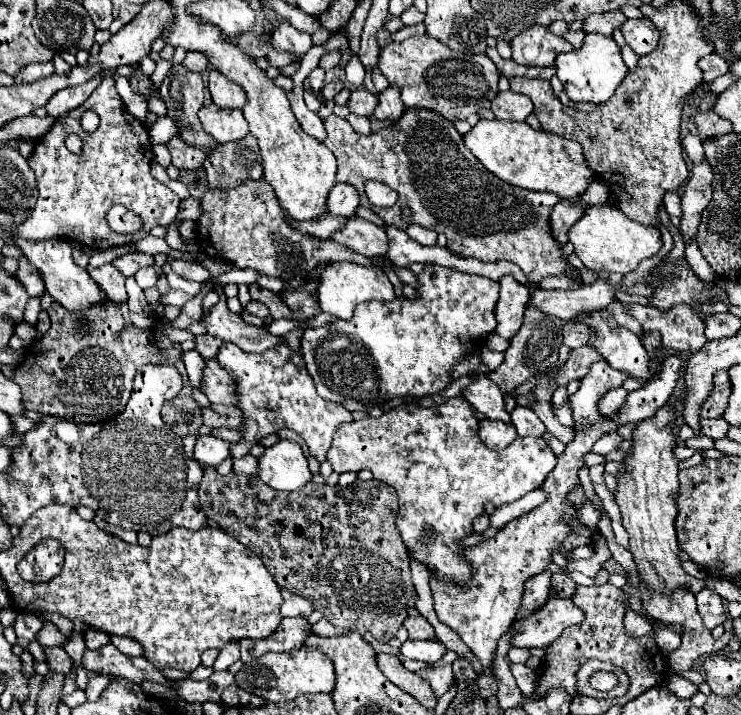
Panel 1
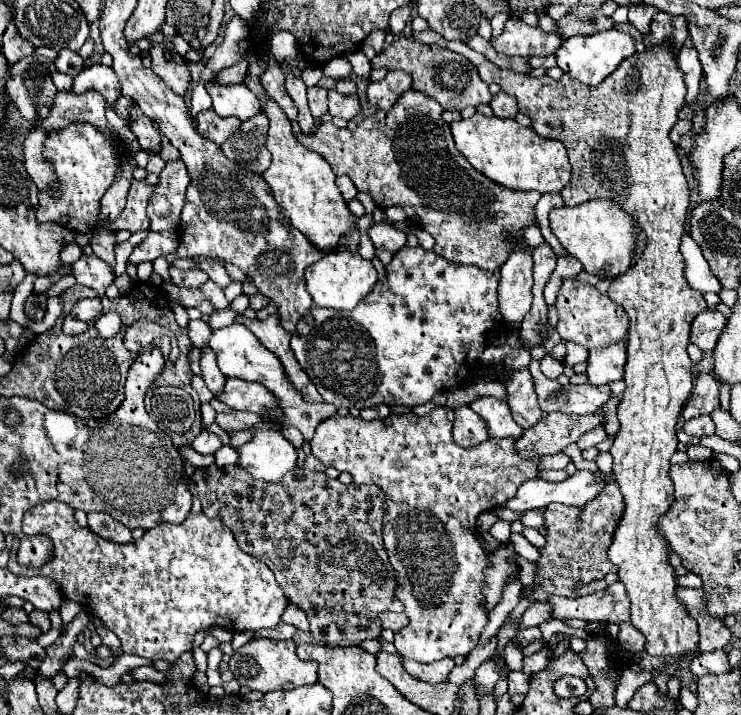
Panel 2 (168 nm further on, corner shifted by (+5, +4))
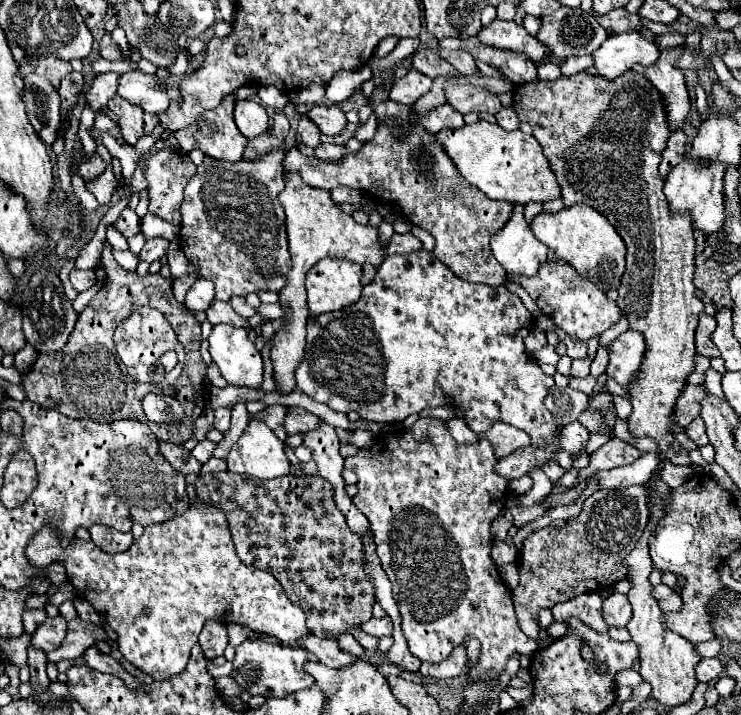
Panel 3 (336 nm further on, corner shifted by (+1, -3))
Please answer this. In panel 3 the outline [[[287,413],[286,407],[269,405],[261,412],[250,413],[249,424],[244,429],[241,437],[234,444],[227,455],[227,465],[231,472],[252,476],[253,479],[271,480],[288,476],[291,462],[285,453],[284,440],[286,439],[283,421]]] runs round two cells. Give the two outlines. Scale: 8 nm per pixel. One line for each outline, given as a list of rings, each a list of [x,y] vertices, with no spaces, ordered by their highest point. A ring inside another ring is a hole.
[[[269,405],[261,412],[250,413],[248,420],[260,420],[265,423],[265,425],[272,429],[272,432],[276,434],[276,436],[284,441],[286,439],[285,427],[283,425],[283,421],[285,418],[285,414],[287,413],[286,407],[279,405]]]
[[[260,420],[248,422],[241,437],[234,444],[227,455],[227,465],[231,472],[252,476],[253,479],[271,480],[282,476],[288,476],[291,469],[291,462],[285,453],[284,441],[279,439],[272,429],[267,427]]]

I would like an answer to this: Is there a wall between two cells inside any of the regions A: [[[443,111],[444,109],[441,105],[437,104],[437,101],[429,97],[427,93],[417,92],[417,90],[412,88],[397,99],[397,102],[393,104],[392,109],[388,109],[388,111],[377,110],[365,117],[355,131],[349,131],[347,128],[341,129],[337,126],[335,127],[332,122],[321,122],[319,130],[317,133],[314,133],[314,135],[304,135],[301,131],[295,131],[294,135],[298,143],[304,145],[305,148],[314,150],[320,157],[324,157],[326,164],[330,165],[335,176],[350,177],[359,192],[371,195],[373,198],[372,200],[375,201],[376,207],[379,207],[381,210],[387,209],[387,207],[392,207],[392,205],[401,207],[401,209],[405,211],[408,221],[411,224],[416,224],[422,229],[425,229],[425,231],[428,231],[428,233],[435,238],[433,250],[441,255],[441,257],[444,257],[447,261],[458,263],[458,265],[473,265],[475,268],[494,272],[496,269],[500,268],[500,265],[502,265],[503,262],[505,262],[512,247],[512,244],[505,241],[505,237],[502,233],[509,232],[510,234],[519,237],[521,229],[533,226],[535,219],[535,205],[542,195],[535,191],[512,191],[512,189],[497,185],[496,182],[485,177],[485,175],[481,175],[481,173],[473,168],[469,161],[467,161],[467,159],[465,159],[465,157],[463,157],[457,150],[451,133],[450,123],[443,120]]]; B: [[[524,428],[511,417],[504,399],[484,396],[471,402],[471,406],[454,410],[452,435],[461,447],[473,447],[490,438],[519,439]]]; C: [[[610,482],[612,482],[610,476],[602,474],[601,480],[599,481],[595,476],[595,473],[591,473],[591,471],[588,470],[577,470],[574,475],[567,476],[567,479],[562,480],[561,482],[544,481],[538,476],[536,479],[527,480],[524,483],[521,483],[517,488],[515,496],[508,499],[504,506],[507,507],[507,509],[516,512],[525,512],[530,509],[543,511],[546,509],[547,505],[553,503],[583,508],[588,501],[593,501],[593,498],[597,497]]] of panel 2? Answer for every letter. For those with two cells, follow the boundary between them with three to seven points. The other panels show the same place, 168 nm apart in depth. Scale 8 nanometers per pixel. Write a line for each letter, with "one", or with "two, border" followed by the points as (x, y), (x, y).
A: one
B: two, border (470, 406), (484, 422), (489, 438)
C: one

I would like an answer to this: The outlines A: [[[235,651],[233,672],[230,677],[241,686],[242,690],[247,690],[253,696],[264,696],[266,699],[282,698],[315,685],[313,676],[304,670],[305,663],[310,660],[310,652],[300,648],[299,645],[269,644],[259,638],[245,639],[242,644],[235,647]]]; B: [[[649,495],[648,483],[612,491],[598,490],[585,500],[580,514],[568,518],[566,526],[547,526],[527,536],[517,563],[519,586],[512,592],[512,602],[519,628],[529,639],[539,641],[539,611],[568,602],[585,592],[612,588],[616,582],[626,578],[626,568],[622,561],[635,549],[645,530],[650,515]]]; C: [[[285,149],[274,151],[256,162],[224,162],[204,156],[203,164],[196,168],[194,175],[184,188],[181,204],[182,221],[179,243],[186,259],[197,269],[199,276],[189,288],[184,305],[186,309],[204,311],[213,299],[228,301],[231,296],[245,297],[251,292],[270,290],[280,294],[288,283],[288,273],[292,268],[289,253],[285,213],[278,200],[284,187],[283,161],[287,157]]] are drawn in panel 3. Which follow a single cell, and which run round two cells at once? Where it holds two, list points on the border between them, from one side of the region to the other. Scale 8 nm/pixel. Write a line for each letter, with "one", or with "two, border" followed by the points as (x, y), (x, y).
A: one
B: one
C: two, border (201, 278), (205, 277), (212, 283), (215, 298)

